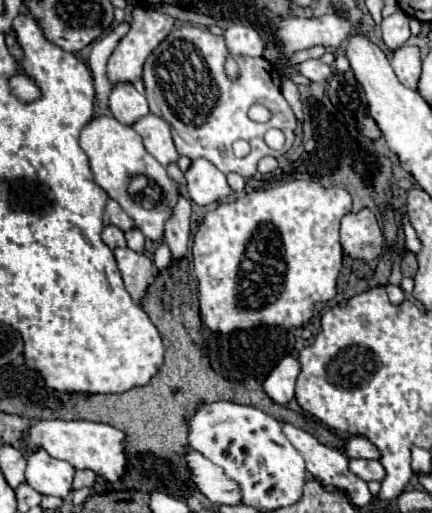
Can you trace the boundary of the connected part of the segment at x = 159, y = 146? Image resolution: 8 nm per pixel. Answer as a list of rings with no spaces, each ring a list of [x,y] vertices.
[[[146,114],[140,120],[136,120],[132,126],[142,136],[146,150],[162,166],[168,166],[170,162],[178,160],[178,152],[174,148],[172,136],[170,136],[170,124],[166,120],[162,120],[156,114]]]

